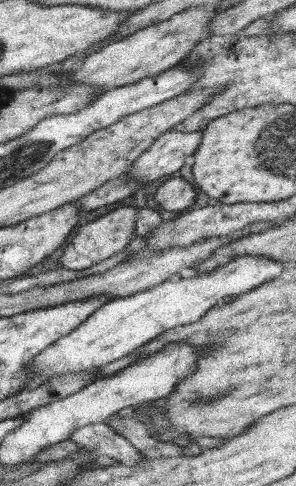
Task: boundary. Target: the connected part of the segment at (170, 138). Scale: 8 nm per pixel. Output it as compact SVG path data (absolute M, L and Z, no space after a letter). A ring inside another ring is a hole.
M167 131L139 156L124 178L142 187L165 175L175 176L184 166L184 158L196 153L201 139L200 131Z

